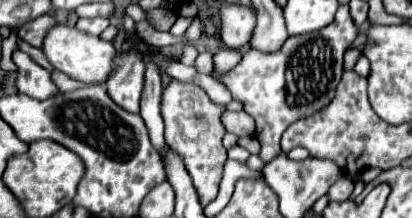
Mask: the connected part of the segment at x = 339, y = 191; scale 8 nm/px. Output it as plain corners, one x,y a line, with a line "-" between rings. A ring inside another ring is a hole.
343,175
343,177
339,177
335,181
335,185
331,185
331,189
329,189
327,195
329,195
331,201
345,201
345,199
349,199
351,191
353,191
353,181

